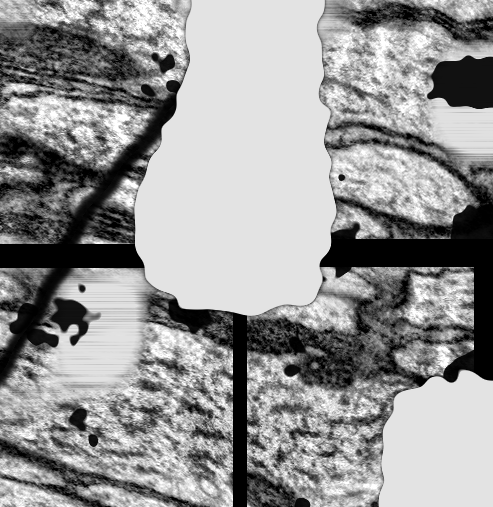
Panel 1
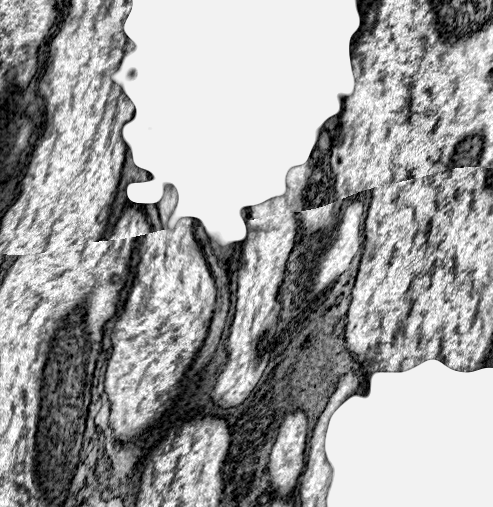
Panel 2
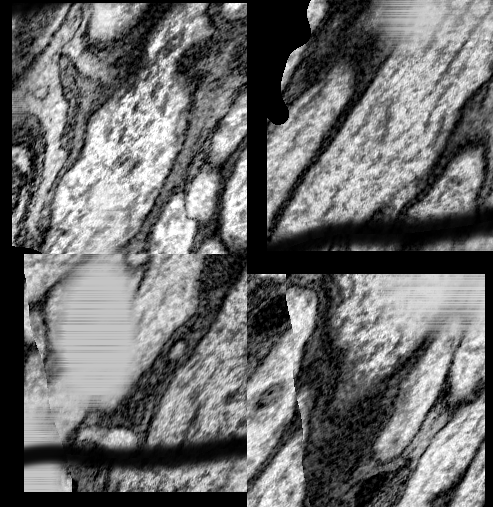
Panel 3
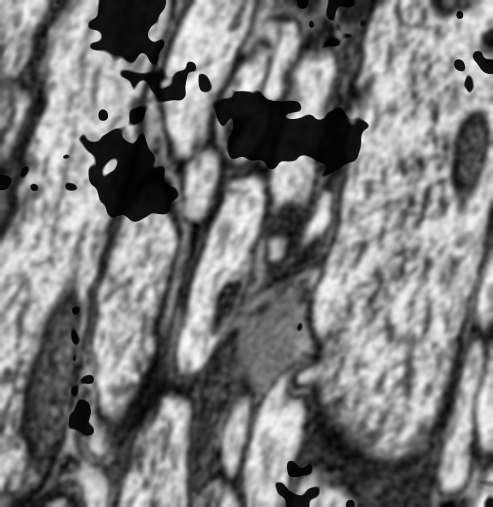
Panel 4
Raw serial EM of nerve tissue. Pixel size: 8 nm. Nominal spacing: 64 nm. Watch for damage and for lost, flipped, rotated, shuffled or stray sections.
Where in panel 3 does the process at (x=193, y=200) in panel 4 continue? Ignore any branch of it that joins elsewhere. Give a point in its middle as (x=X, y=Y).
(x=37, y=385)

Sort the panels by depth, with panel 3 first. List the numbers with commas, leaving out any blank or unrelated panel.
3, 2, 4, 1

